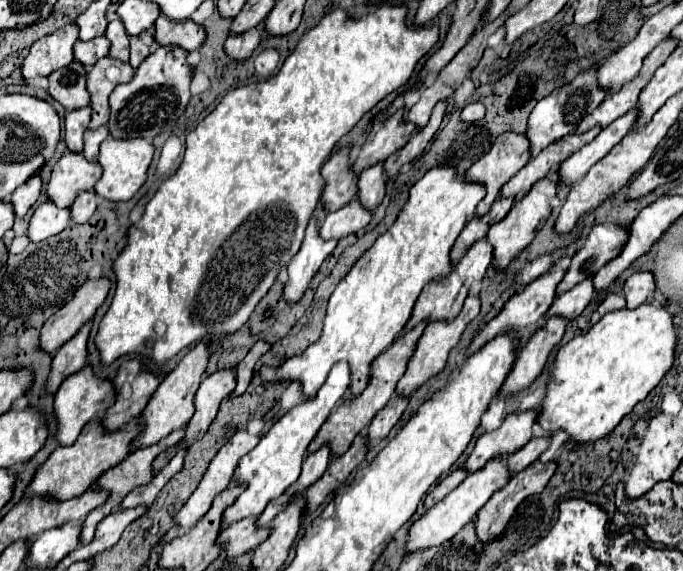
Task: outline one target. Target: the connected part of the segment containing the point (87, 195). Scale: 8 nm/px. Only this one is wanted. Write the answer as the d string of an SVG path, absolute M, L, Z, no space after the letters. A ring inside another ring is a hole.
M89 190L89 192L83 192L75 198L75 202L71 204L71 220L75 224L83 224L87 222L93 212L95 212L95 206L97 206L97 198L95 198L95 192Z

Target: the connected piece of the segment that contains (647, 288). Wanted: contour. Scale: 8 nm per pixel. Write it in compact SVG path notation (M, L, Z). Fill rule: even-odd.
M635 272L627 278L623 286L623 294L627 300L627 308L637 308L645 304L655 290L655 280L651 272Z

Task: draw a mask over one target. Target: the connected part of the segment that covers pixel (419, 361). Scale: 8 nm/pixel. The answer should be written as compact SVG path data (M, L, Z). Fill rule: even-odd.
M471 294L471 296L467 296L467 300L465 300L465 304L463 304L463 310L461 310L453 320L435 320L435 322L431 322L431 324L425 328L425 332L423 332L419 344L417 344L417 350L415 350L415 354L411 356L409 364L407 364L407 372L403 374L403 378L401 378L399 384L397 384L397 394L409 396L409 394L415 392L423 382L427 382L431 376L439 374L439 372L445 368L449 350L451 350L453 346L457 346L457 342L459 342L461 332L465 330L465 326L479 314L479 306L481 306L479 296Z

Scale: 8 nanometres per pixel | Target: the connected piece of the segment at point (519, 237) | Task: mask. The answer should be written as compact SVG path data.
M551 172L549 176L535 182L533 188L529 190L529 194L523 196L519 202L515 202L515 206L509 210L509 214L489 230L487 240L493 244L493 258L495 258L497 268L505 268L521 250L525 250L531 244L537 230L543 228L545 220L551 214L551 200L555 198L557 188L559 188L559 174Z

